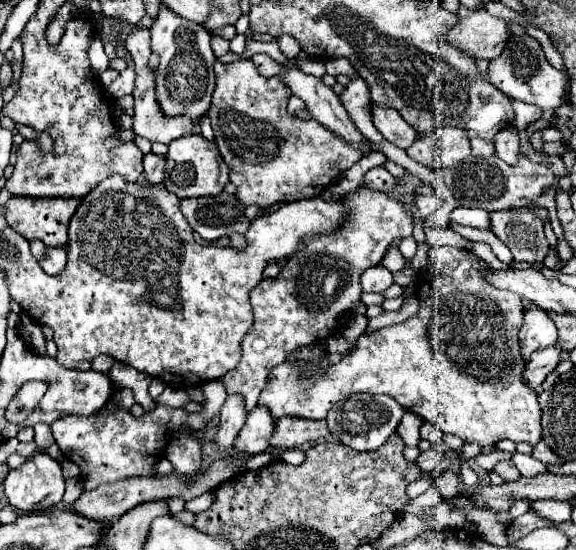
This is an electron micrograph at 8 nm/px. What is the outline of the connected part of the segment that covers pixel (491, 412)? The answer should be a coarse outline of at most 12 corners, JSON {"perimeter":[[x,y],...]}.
{"perimeter":[[432,247],[420,309],[258,403],[326,419],[394,397],[466,443],[542,439],[522,297]]}

